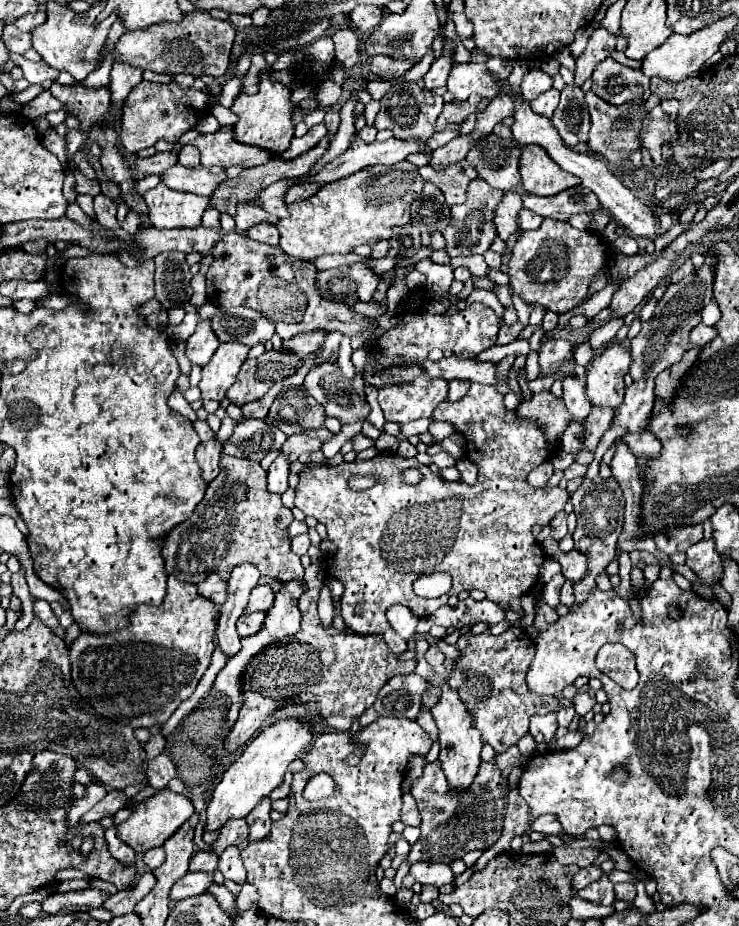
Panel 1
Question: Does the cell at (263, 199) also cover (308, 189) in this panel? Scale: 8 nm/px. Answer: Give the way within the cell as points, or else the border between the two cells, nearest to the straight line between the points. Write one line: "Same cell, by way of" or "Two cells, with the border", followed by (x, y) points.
Two cells, with the border (287, 205), (284, 202), (284, 196), (285, 193), (294, 185), (294, 182)

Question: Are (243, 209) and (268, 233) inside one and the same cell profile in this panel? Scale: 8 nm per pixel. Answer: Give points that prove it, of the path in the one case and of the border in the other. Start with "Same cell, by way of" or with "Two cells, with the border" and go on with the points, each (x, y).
Two cells, with the border (245, 233), (246, 230), (248, 230), (248, 228), (251, 228), (254, 224), (259, 224), (263, 221), (268, 221), (270, 222), (270, 224), (276, 225)

